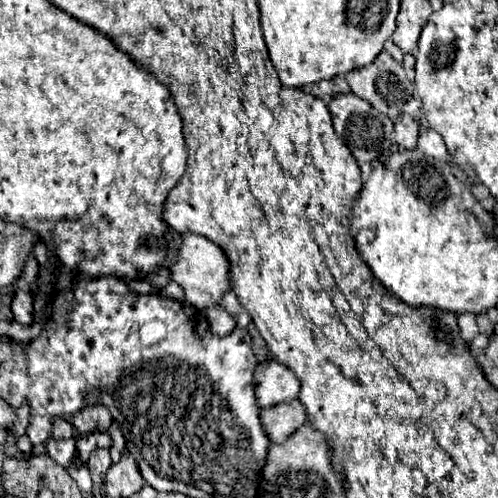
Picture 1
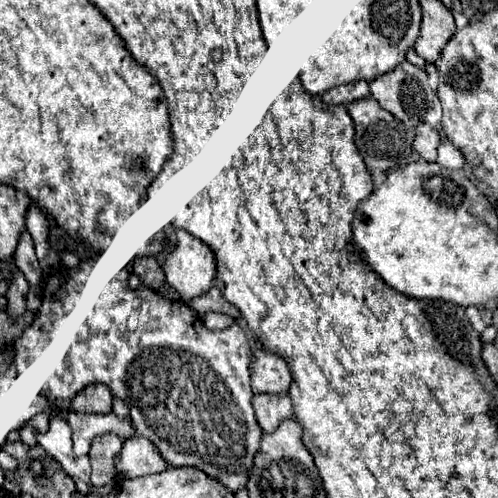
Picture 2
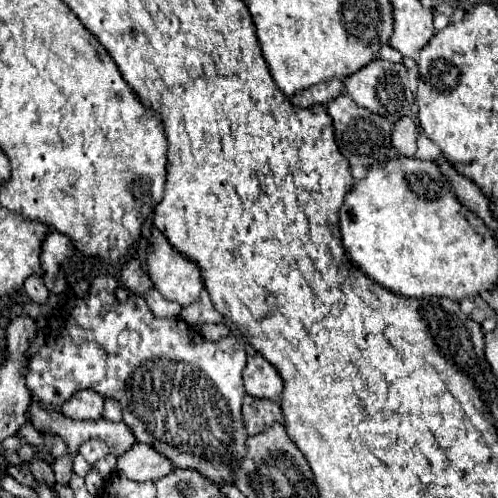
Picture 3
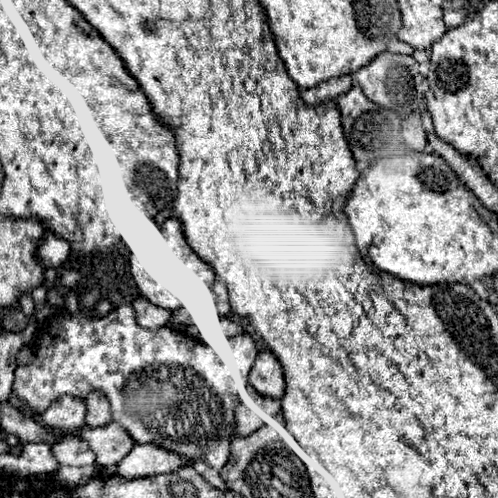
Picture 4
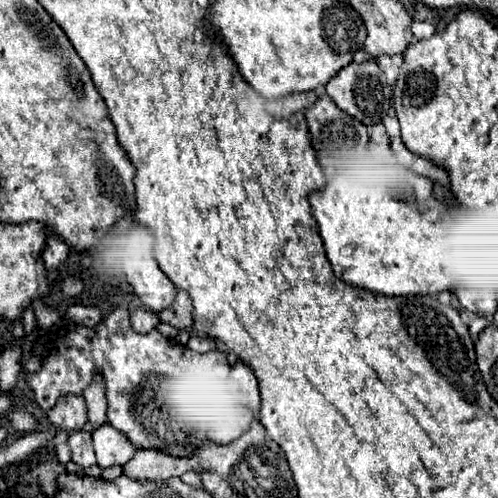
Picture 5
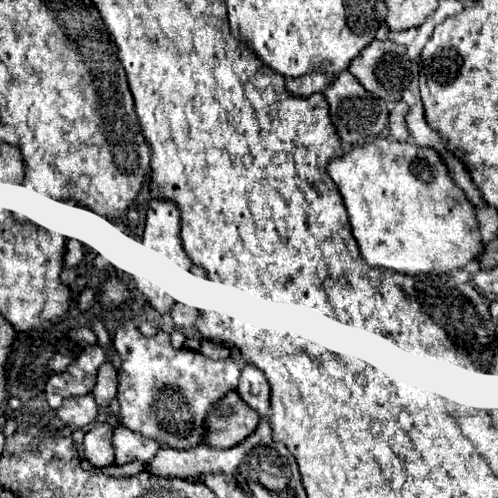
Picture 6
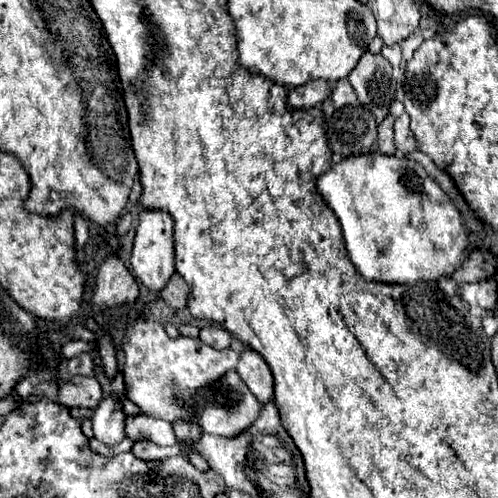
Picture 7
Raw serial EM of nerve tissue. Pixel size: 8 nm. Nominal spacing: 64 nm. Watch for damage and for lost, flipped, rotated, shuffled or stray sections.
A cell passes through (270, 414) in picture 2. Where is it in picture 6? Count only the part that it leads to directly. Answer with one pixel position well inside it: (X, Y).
(231, 421)

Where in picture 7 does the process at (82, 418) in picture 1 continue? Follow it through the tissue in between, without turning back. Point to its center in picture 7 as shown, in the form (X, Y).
(82, 392)

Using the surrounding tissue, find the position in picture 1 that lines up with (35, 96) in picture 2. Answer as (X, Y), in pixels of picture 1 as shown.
(38, 135)

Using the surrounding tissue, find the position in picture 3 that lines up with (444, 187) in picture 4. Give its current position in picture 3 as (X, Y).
(432, 194)

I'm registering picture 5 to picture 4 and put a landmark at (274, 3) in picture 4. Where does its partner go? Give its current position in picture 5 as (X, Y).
(237, 19)

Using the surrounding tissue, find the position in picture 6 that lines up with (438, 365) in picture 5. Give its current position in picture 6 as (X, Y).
(458, 347)

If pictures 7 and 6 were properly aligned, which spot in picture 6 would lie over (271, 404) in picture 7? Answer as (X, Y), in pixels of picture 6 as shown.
(266, 415)

